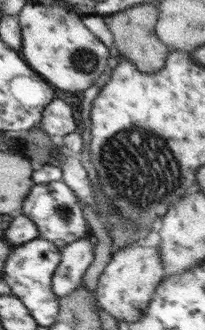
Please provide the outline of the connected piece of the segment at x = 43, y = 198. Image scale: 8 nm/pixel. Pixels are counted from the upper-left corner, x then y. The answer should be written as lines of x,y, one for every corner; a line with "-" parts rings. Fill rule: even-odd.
60,179
49,183
35,184
23,202
21,213
36,223
38,237
54,242
59,250
64,249
70,242
89,234
90,231
82,207
74,198
74,191
70,190
68,185
64,181
61,182

